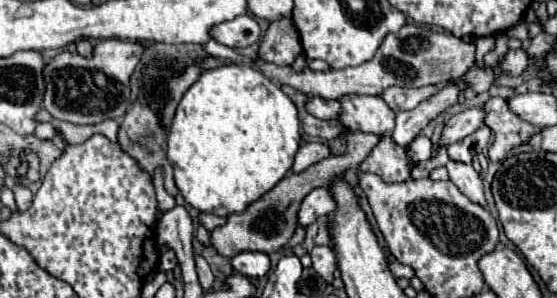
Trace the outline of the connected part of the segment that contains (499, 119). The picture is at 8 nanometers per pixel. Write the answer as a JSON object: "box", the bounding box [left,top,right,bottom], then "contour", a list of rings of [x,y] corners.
{"box":[484,97,538,163],"contour":[[[492,97],[484,103],[488,113],[486,125],[494,131],[494,143],[490,145],[488,159],[492,163],[500,163],[506,159],[506,153],[512,149],[526,145],[534,133],[538,133],[536,125],[522,121],[516,113],[510,113],[506,101],[502,97]]]}

